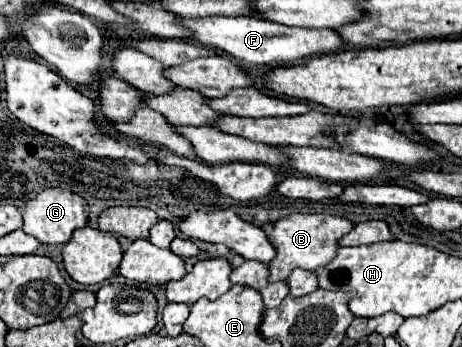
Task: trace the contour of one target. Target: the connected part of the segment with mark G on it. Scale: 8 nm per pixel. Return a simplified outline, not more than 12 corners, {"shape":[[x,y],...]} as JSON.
{"shape":[[44,189],[24,207],[24,231],[64,245],[88,223],[86,201]]}

